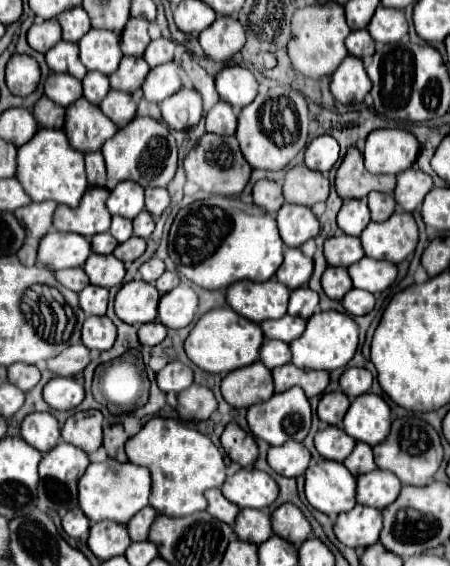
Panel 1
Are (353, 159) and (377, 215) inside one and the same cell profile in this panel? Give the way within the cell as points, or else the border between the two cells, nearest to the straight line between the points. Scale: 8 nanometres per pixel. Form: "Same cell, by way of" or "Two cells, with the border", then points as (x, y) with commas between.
Two cells, with the border (366, 198), (371, 192), (374, 191), (394, 193)

